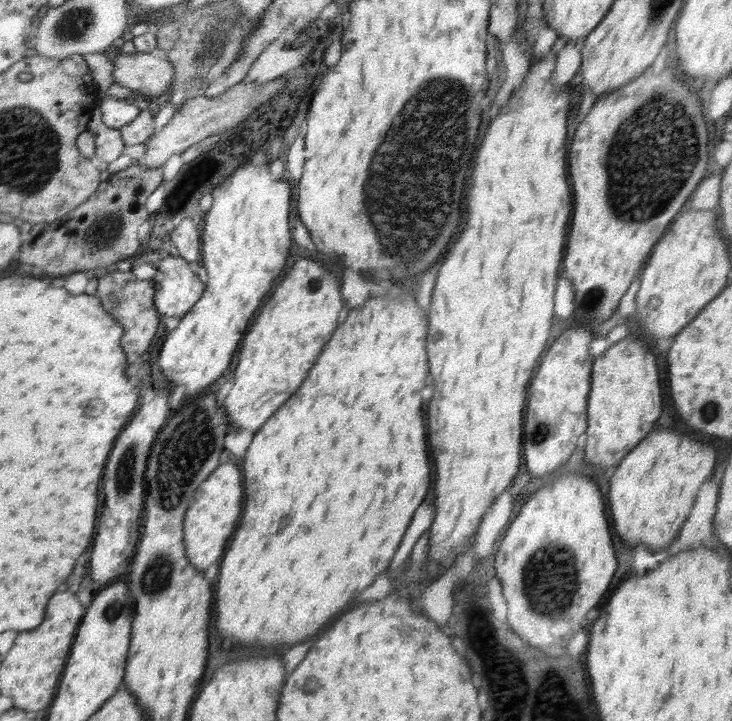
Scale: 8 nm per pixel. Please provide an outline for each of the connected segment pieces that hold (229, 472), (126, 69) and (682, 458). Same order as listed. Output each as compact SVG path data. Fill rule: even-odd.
M226 454L218 468L215 468L214 472L196 489L193 502L187 508L183 520L185 555L188 562L200 572L205 572L208 566L212 566L214 562L222 559L226 551L226 544L242 514L242 506L244 506L242 476L230 456Z
M116 53L112 78L142 96L159 97L167 93L175 79L173 64L161 53Z
M654 430L637 444L620 464L610 480L608 488L610 512L619 540L632 548L643 544L650 550L665 550L675 540L689 512L694 506L696 495L704 481L716 466L716 450L706 442L698 442L692 436L680 436L678 432Z

